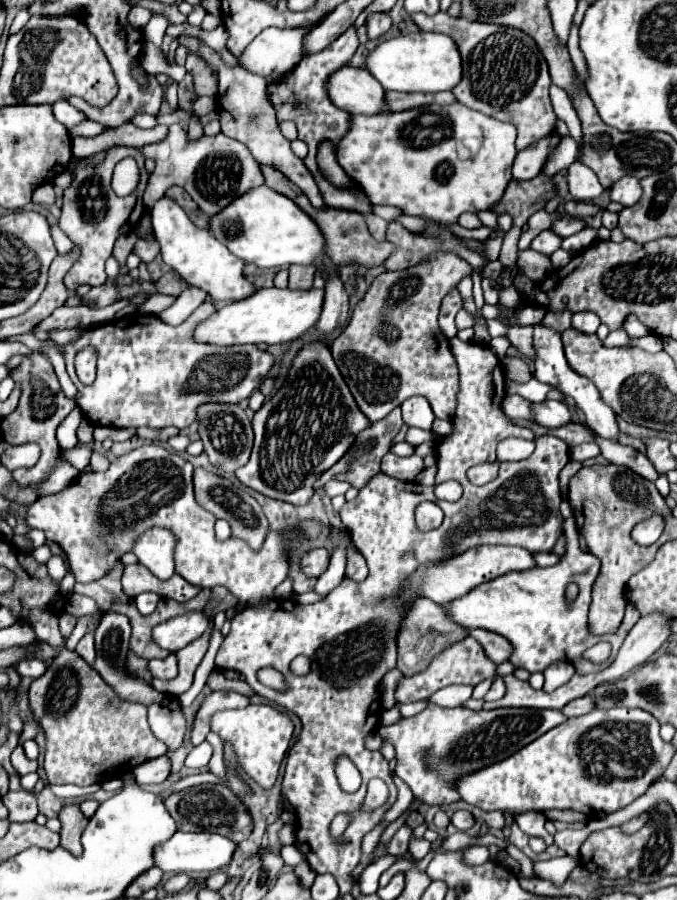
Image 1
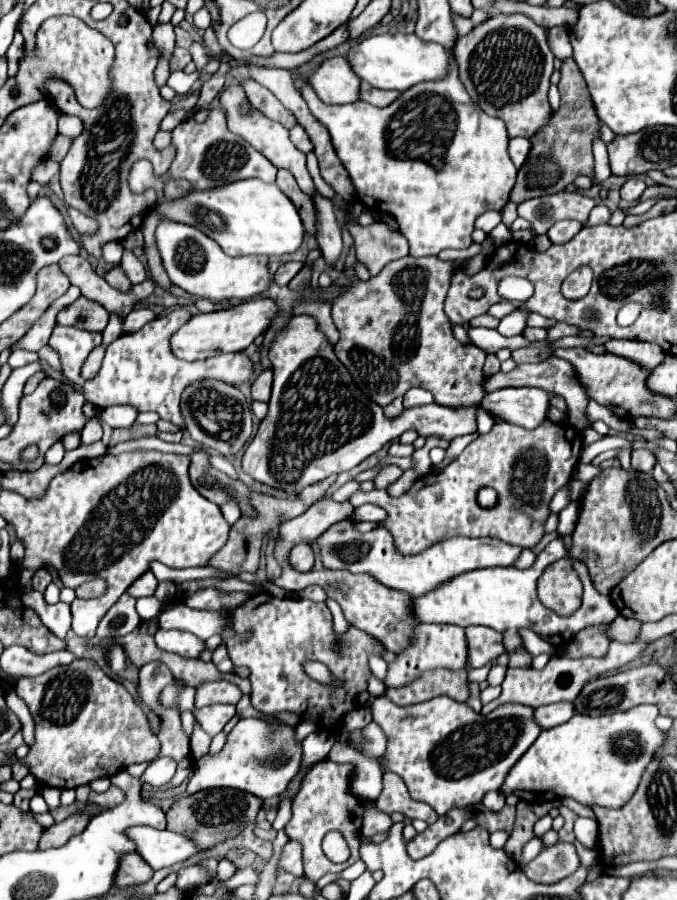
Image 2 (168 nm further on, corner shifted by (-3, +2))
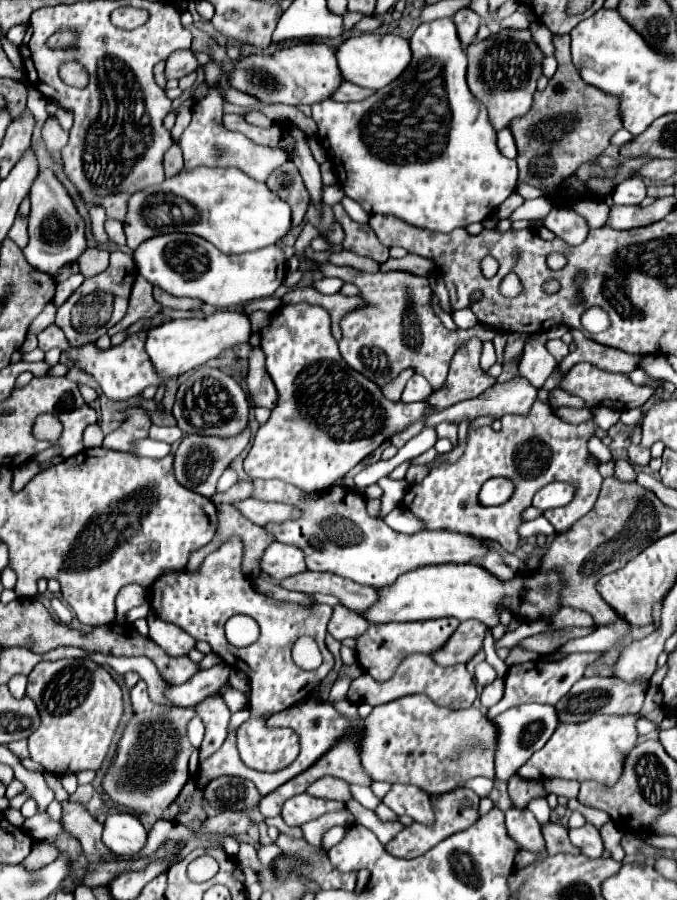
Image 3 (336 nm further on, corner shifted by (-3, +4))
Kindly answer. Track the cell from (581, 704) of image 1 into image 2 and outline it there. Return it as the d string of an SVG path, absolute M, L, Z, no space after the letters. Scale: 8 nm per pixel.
M553 703L553 705L545 705L545 707L537 707L535 717L537 717L537 725L541 725L541 729L557 727L561 723L567 723L569 717L573 717L573 703Z

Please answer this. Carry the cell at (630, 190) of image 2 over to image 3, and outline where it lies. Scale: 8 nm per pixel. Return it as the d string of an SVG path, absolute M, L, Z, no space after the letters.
M633 175L629 179L625 179L623 183L619 183L613 191L613 201L617 205L639 205L645 197L645 183L641 177Z

